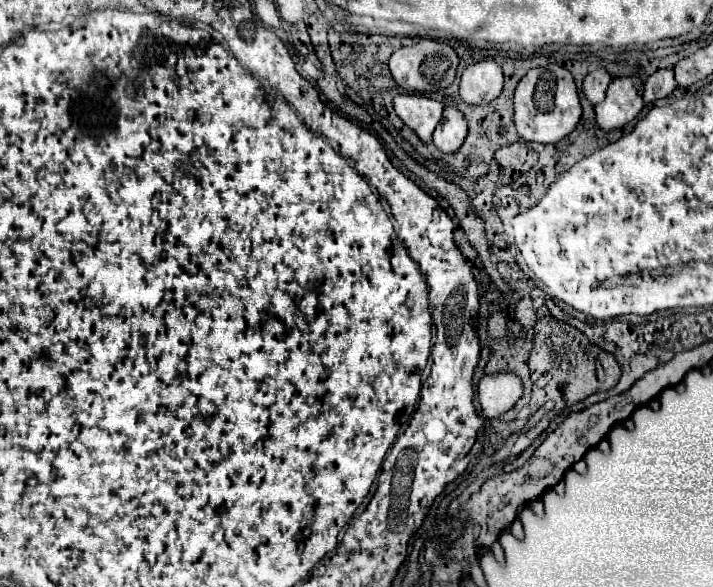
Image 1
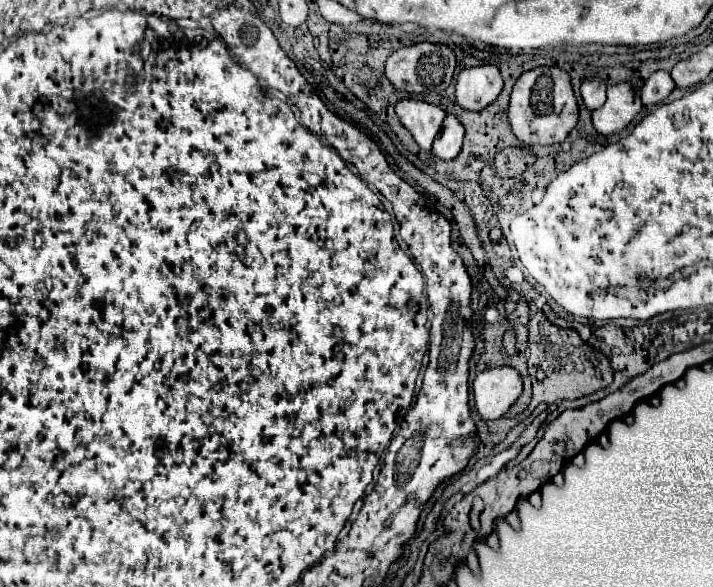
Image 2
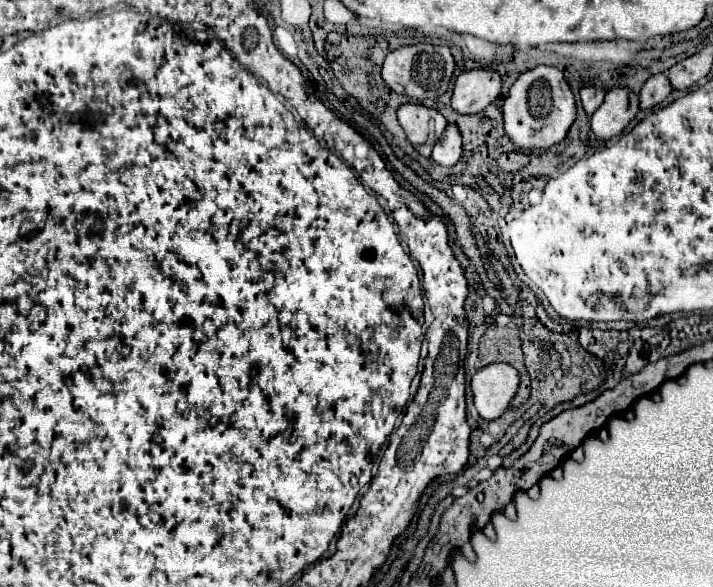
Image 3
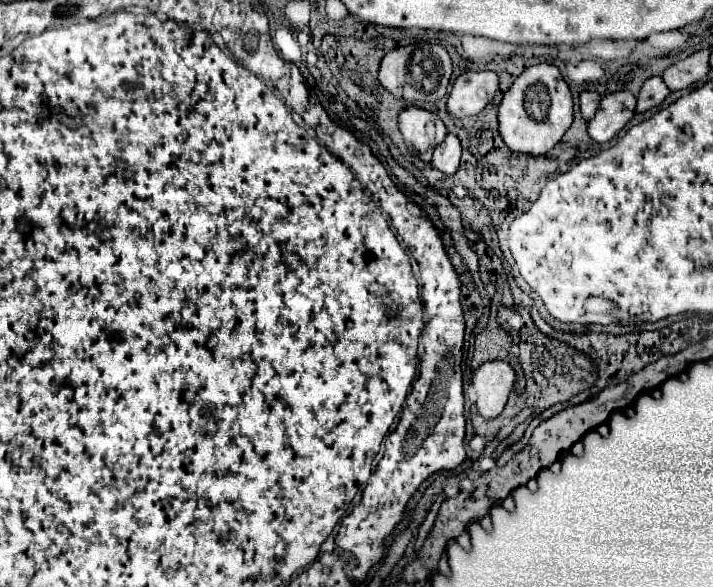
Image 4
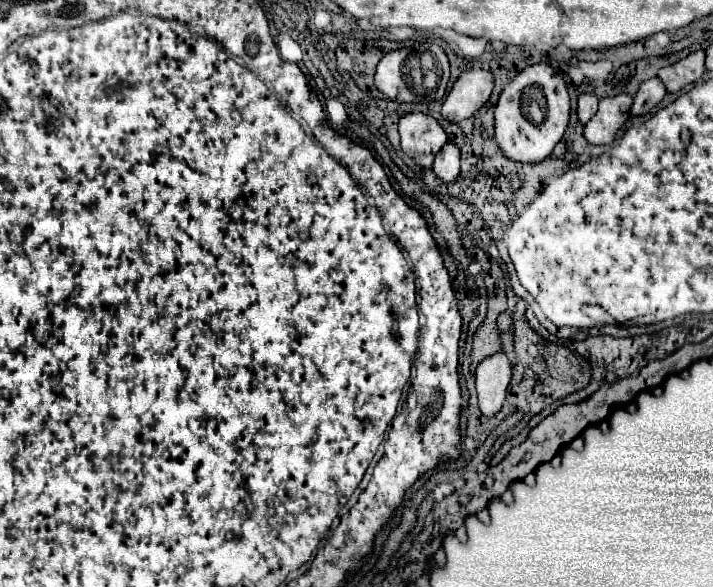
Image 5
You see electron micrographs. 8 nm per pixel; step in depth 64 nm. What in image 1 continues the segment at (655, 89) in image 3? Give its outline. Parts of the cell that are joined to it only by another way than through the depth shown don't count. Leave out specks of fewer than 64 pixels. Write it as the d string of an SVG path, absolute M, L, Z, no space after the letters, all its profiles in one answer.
M658 70L658 72L654 72L654 74L646 80L642 98L644 98L646 104L650 104L650 102L654 102L654 100L666 98L674 88L676 88L674 72L672 72L672 70Z

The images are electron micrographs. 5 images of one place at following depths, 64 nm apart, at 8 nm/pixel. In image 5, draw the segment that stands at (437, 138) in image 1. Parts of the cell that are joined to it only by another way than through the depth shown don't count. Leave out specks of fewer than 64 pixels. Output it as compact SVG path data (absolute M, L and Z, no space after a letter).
M448 142L448 146L444 146L436 154L432 170L444 184L456 182L456 178L460 176L460 150L452 142Z

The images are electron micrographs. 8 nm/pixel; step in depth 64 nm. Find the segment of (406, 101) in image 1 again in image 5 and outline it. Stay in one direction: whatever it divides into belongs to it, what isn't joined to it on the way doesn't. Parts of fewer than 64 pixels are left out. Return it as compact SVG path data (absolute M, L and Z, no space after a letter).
M410 112L400 118L400 144L406 156L410 156L418 166L430 168L438 150L448 142L442 126L422 112Z

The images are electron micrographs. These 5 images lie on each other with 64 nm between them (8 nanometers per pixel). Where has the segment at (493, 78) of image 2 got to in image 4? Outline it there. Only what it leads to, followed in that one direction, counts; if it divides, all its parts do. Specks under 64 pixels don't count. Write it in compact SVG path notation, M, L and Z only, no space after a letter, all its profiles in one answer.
M464 72L456 78L446 102L452 118L466 118L478 114L498 90L498 76L494 72Z

